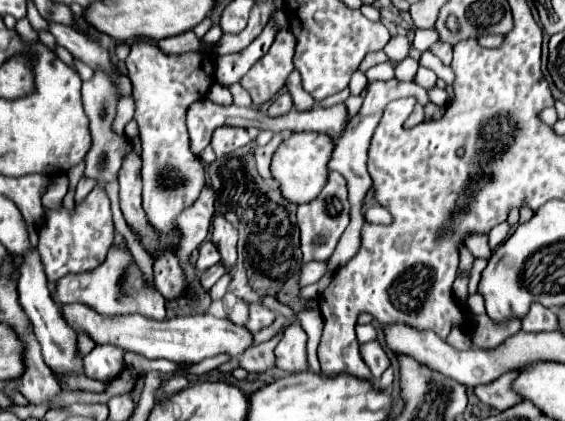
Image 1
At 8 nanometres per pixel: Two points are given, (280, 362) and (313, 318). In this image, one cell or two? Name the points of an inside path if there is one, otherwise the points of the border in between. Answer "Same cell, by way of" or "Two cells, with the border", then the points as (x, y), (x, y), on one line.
Two cells, with the border (299, 324), (301, 325), (301, 328), (305, 330), (308, 336), (306, 349), (309, 361), (309, 371)

